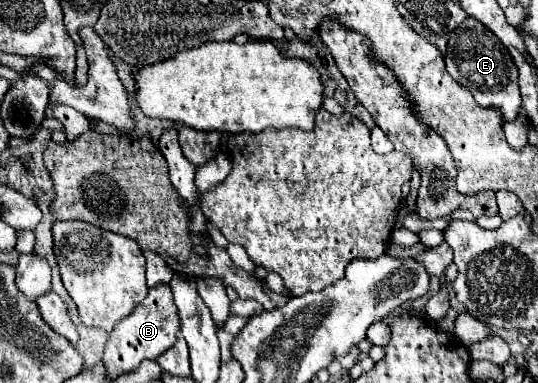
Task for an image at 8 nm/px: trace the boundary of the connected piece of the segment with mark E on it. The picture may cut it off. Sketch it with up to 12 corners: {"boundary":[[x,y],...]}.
{"boundary":[[468,17],[450,33],[446,71],[480,107],[518,117],[508,49]]}

